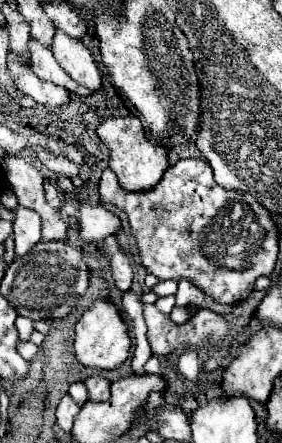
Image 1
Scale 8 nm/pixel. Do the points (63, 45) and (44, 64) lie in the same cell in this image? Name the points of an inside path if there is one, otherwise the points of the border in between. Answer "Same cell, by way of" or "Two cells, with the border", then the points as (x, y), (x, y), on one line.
Two cells, with the border (51, 49), (54, 53), (54, 58), (64, 69), (64, 72), (72, 80), (78, 82), (80, 86), (88, 88), (93, 93)

